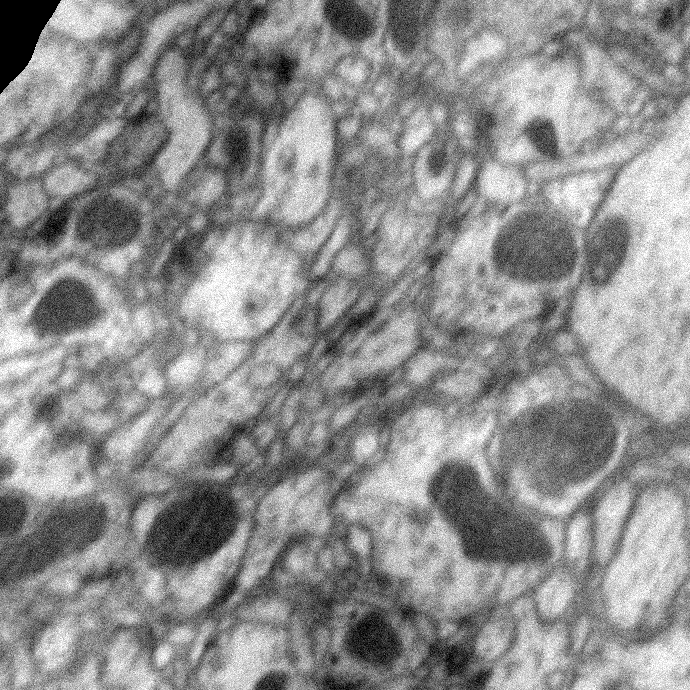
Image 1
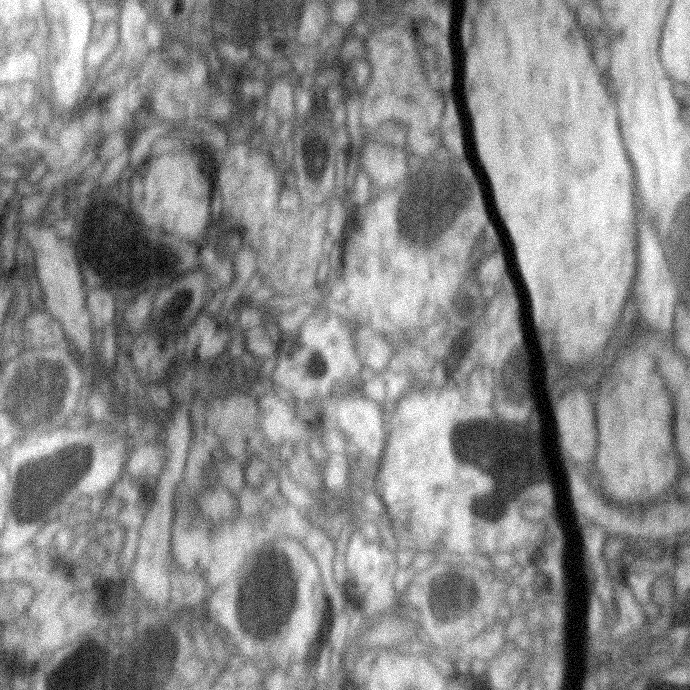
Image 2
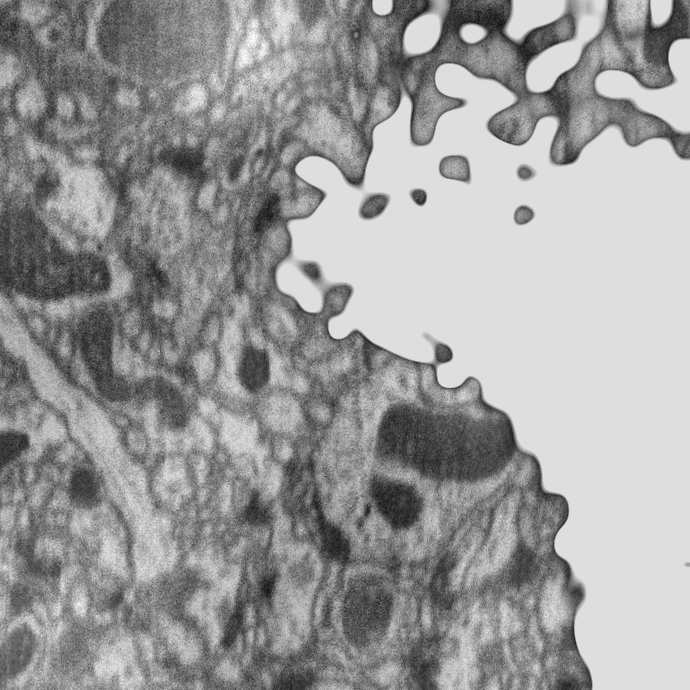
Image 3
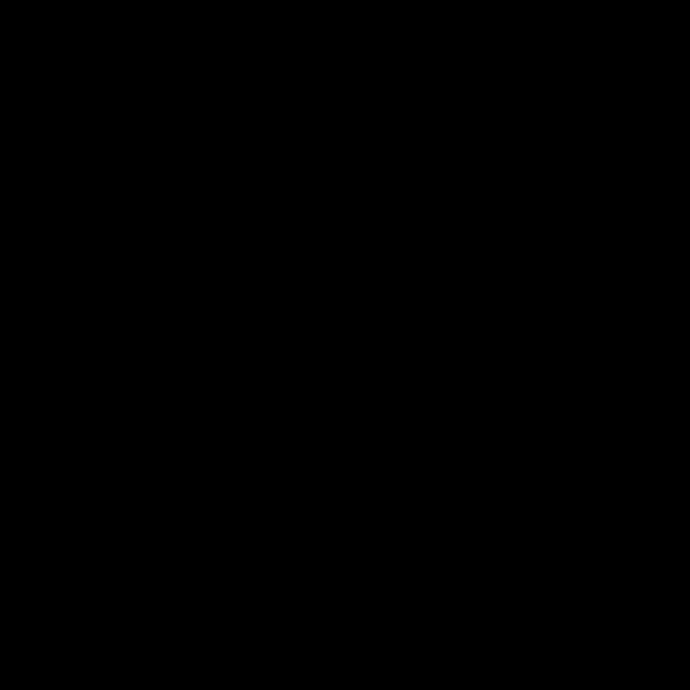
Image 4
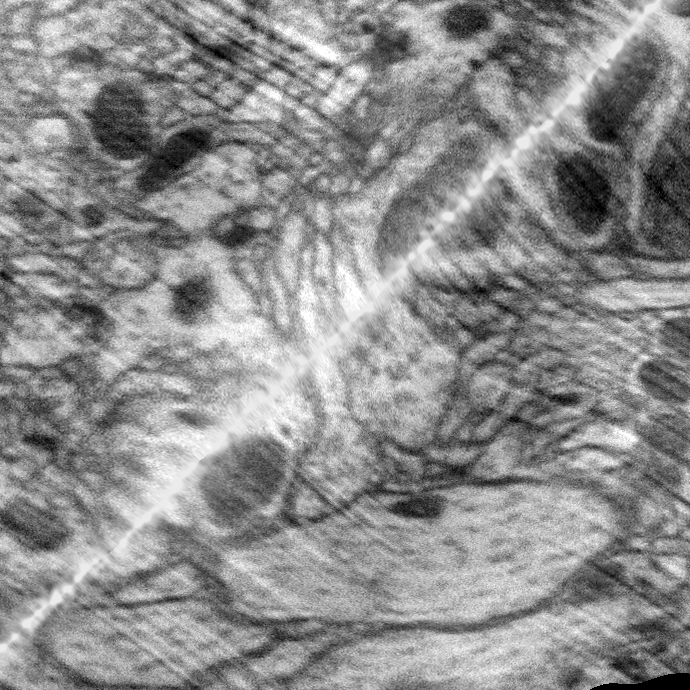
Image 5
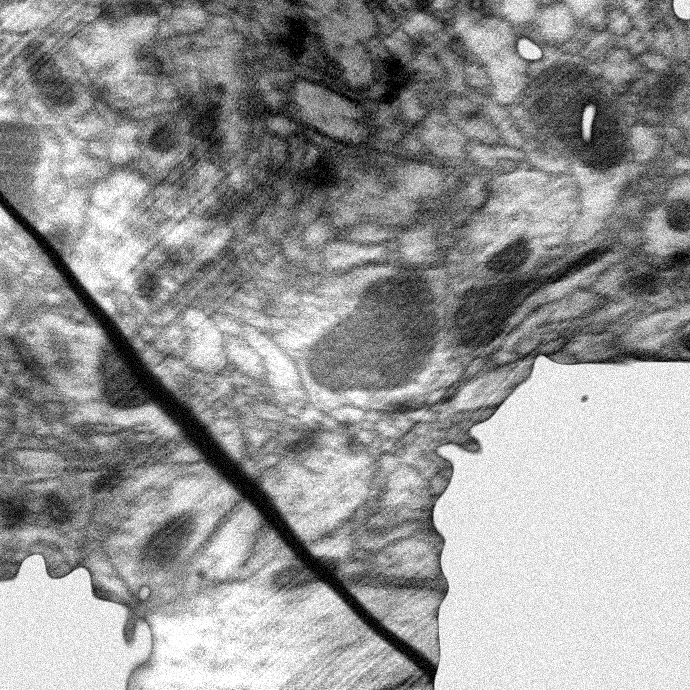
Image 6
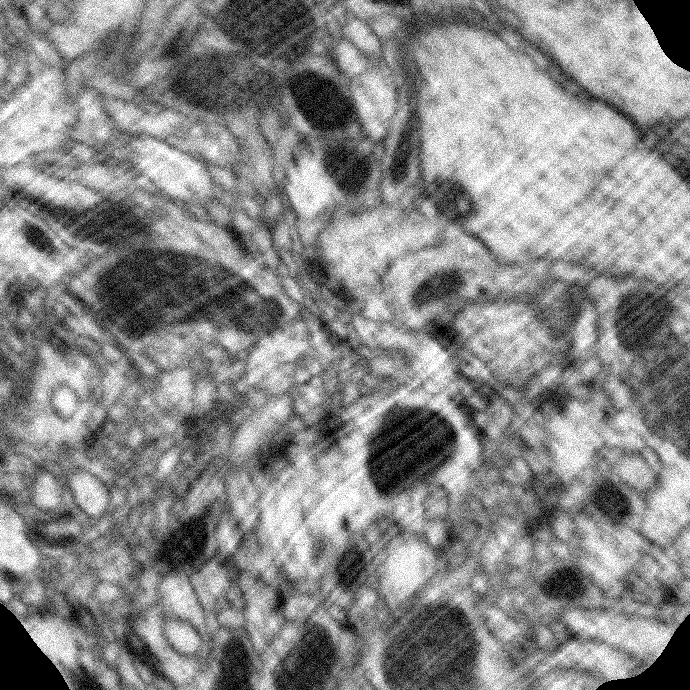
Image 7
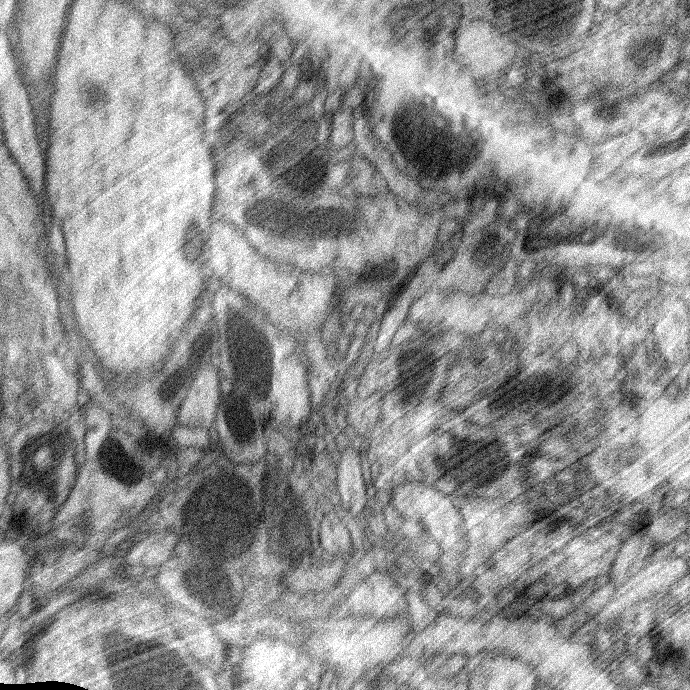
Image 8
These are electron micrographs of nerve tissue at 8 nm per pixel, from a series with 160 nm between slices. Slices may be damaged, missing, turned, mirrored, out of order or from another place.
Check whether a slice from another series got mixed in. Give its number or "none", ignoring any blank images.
none

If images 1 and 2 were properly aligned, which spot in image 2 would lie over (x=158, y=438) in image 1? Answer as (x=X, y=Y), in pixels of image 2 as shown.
(x=180, y=528)

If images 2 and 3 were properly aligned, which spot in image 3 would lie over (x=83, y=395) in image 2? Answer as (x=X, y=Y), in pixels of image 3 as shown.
(x=13, y=383)

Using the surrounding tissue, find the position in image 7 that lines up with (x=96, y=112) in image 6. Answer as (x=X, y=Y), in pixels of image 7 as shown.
(x=218, y=624)

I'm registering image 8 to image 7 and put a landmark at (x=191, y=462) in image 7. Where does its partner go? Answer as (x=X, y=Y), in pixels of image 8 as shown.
(x=586, y=282)

